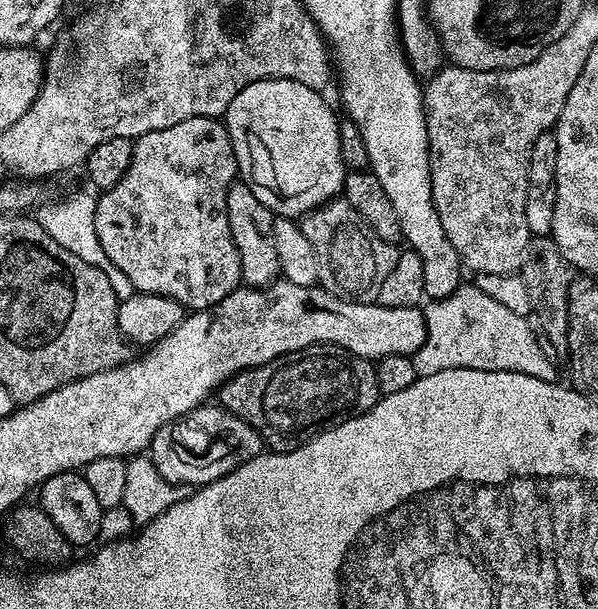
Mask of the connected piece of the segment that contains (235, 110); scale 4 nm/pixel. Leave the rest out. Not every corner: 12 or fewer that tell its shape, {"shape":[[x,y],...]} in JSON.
{"shape":[[299,80],[247,84],[223,121],[274,216],[342,193],[339,118]]}

